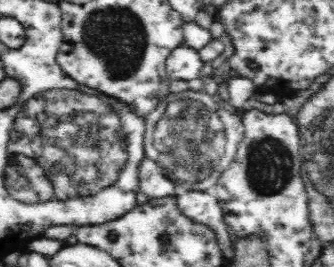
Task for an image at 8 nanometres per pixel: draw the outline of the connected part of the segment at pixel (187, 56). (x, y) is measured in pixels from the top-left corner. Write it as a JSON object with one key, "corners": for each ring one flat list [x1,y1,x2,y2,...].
{"corners":[[184,44,174,49,165,63,171,79,186,81,198,78,203,66,199,52]]}

